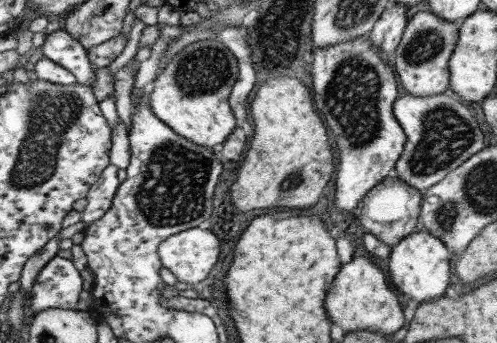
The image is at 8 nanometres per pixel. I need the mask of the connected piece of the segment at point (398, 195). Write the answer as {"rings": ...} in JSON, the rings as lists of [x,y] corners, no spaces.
{"rings":[[[393,174],[371,187],[357,208],[357,218],[363,230],[376,237],[388,246],[396,245],[410,233],[416,231],[416,220],[419,218],[421,192]]]}

